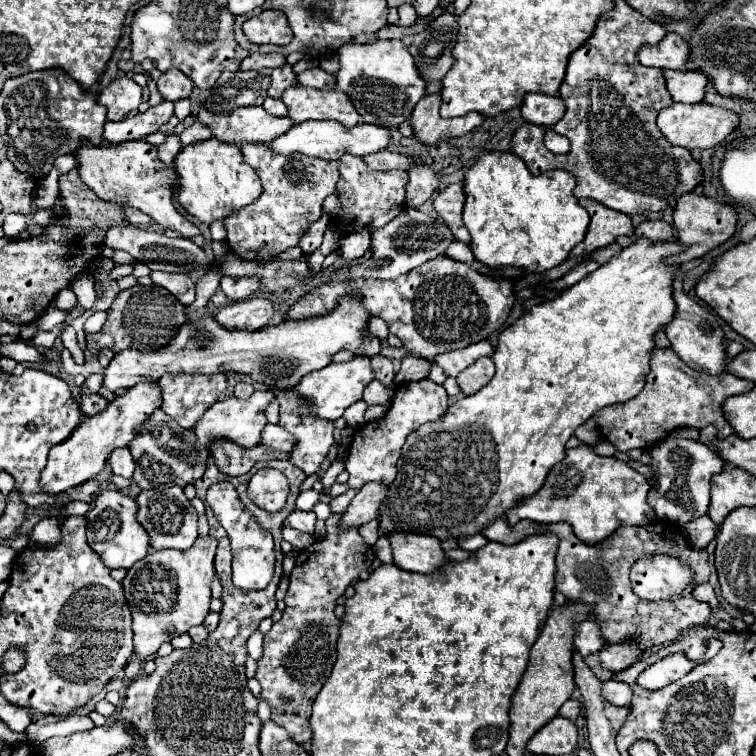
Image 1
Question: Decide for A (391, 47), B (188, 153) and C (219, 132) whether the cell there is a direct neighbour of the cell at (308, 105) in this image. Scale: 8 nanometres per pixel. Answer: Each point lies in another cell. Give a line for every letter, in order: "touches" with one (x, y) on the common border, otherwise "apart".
A: touches (351, 102)
B: apart
C: touches (292, 119)

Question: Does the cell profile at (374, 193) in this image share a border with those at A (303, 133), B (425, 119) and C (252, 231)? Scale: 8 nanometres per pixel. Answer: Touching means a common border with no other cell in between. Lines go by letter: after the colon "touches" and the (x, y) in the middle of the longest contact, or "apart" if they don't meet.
A: touches (351, 155)
B: apart
C: touches (339, 176)

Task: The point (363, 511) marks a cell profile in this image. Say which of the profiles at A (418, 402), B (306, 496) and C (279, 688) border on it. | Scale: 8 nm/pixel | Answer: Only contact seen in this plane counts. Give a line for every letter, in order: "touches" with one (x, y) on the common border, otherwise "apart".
A: touches (373, 481)
B: apart
C: touches (347, 526)

